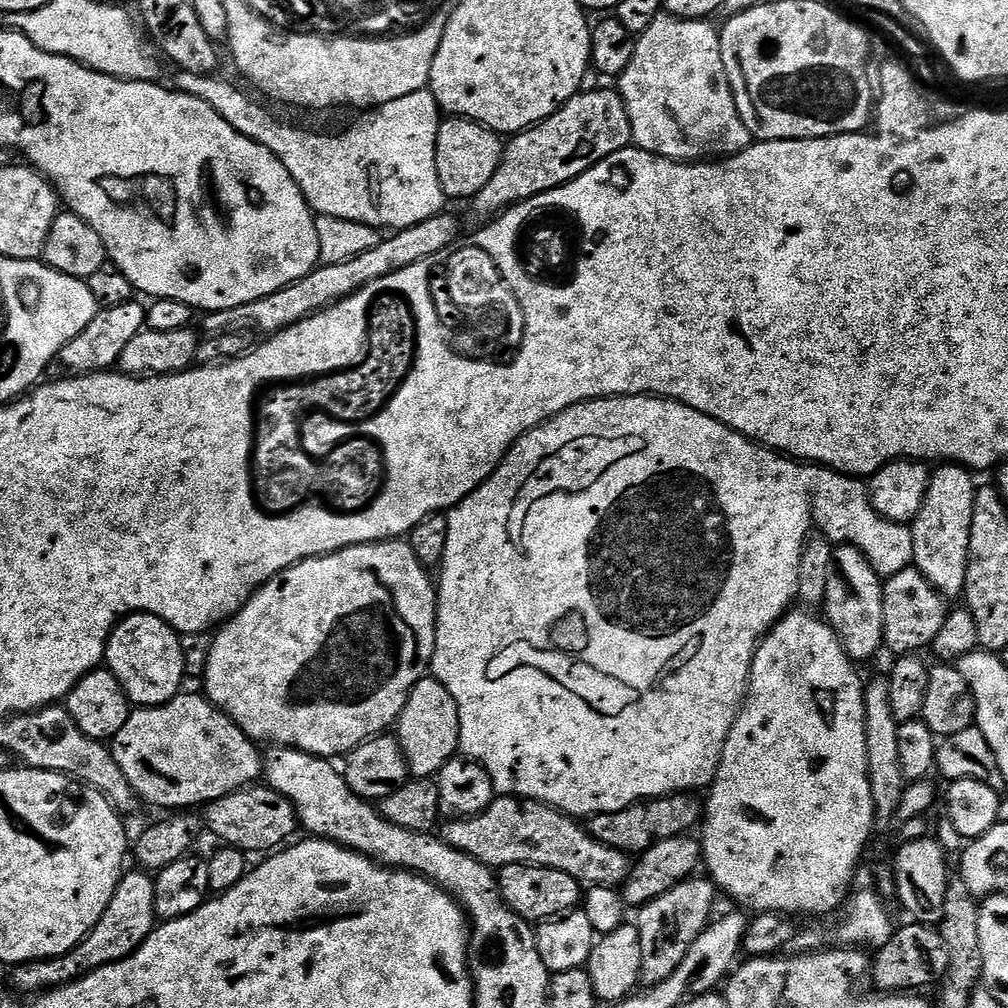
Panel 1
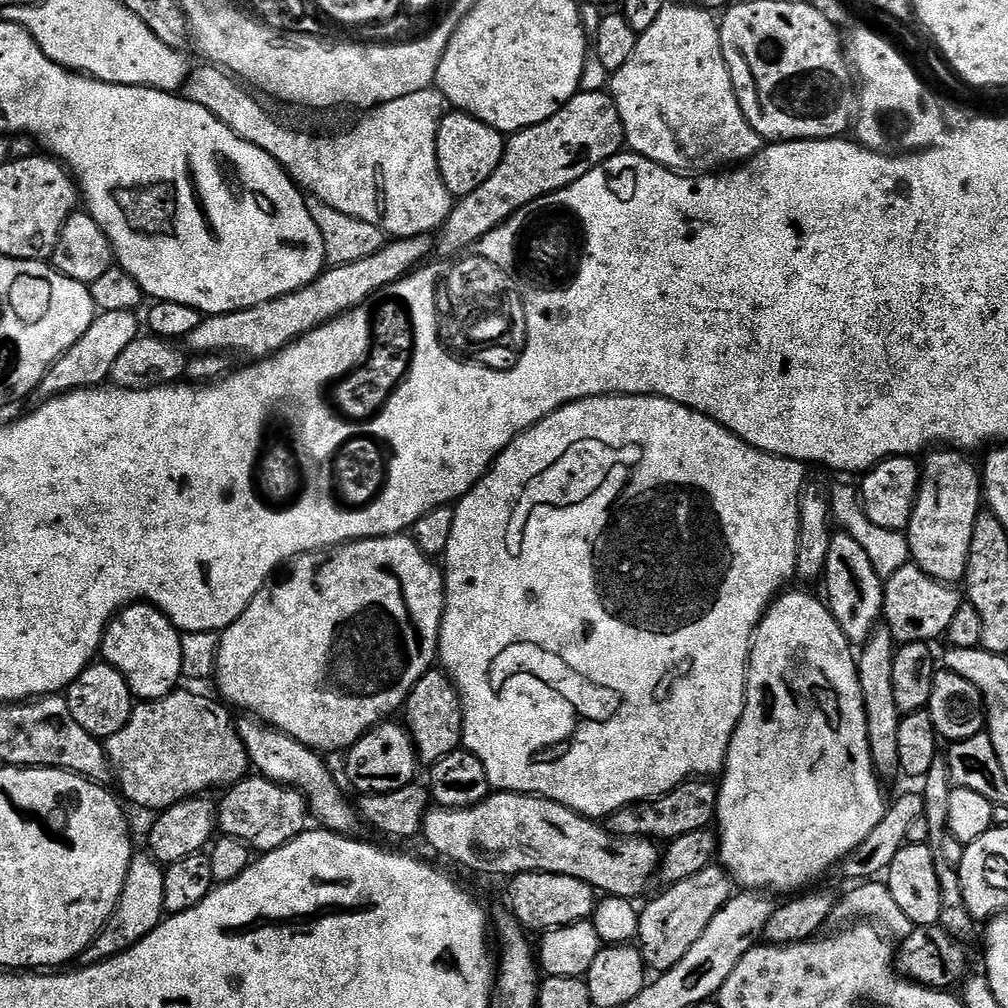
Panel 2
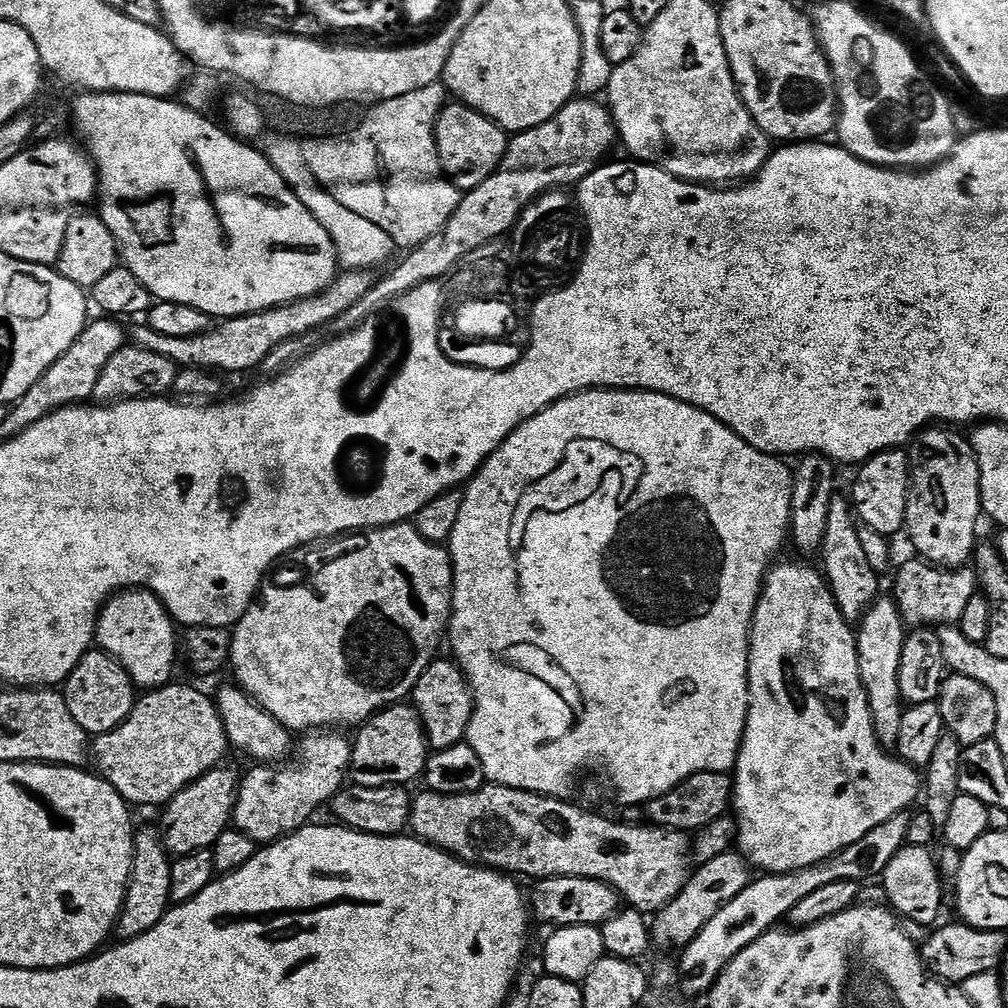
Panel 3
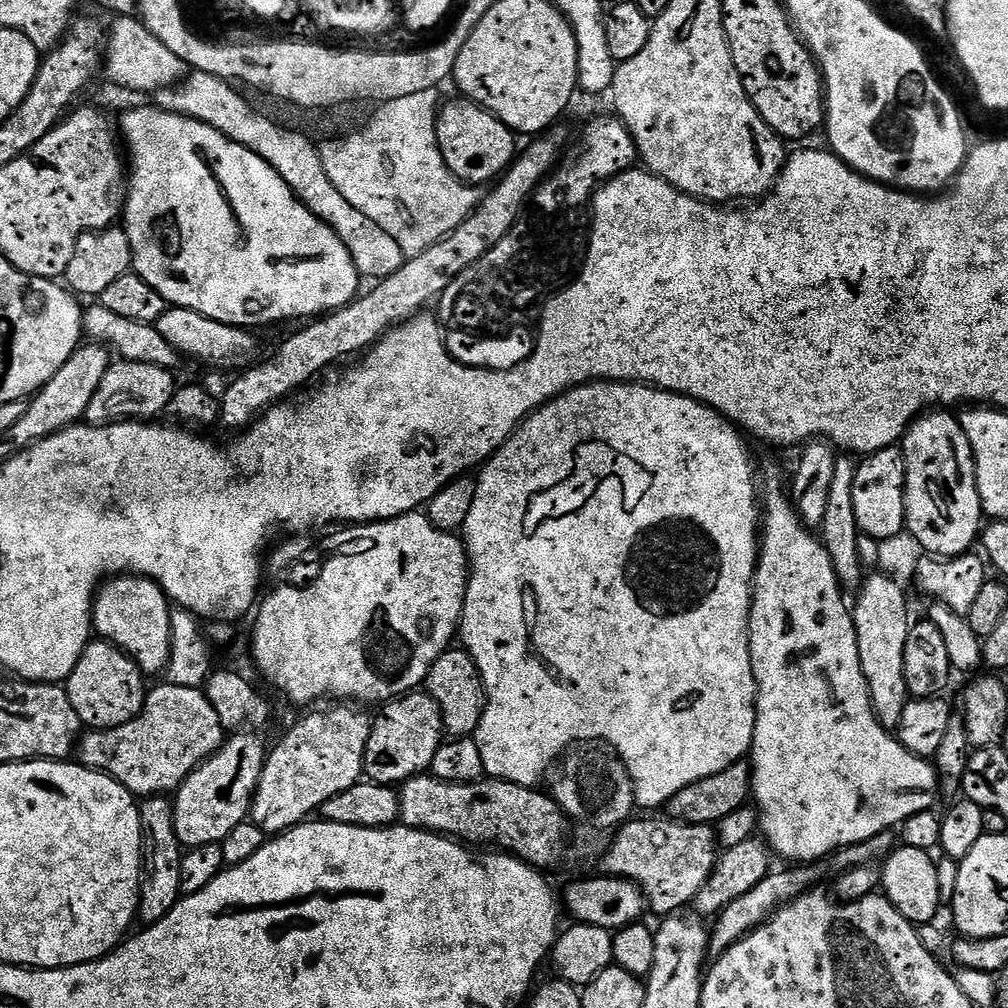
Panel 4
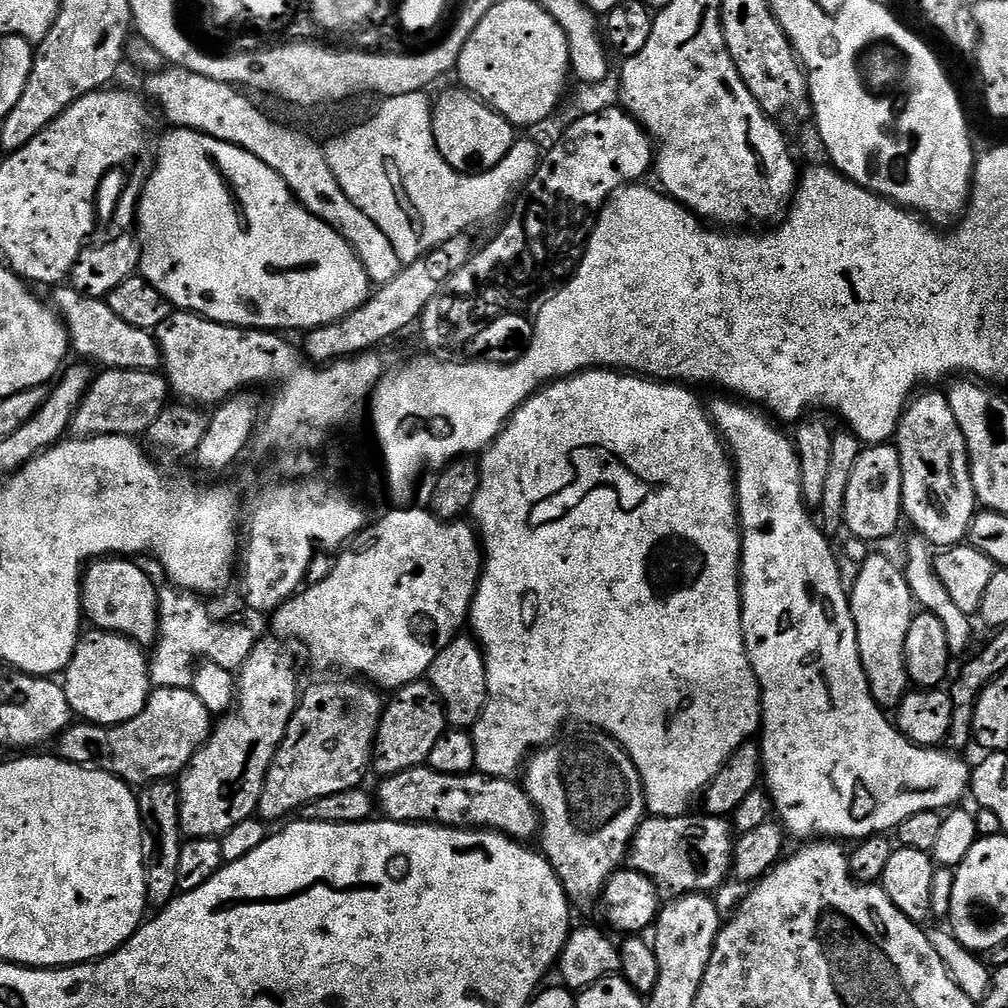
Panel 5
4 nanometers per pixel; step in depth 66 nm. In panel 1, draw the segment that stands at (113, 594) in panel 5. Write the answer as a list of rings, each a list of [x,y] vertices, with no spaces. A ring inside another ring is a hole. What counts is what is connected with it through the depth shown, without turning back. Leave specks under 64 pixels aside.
[[[133,612],[116,623],[108,635],[103,663],[118,678],[133,705],[153,708],[181,695],[186,675],[180,637],[181,633],[149,612]]]

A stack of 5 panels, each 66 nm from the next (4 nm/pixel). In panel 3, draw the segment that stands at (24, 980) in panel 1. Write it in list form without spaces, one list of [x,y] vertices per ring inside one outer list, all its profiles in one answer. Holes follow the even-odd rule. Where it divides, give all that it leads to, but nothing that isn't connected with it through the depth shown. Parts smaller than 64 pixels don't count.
[[[159,827],[144,828],[135,833],[132,841],[132,873],[128,879],[128,889],[124,895],[124,905],[116,920],[115,935],[121,941],[133,940],[146,930],[154,930],[158,922],[168,913],[172,904],[170,898],[170,870],[173,857],[164,846]]]

